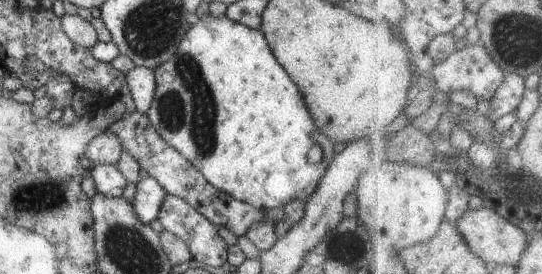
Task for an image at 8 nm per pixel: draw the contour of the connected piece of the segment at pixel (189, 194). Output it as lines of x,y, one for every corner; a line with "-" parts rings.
135,112
130,115
124,115
120,121
116,121
108,133
116,134
123,150
127,151
136,161
139,169
144,169
151,178
156,178
159,184
172,194
181,197
187,204
197,209
208,221
211,221
217,228
228,227
232,233
238,237
246,235
254,223
265,222
263,210
254,207
249,203
230,197
230,194
217,190
209,181
193,166
190,161
173,147
170,147
162,136
154,129
151,121
147,119
144,112

